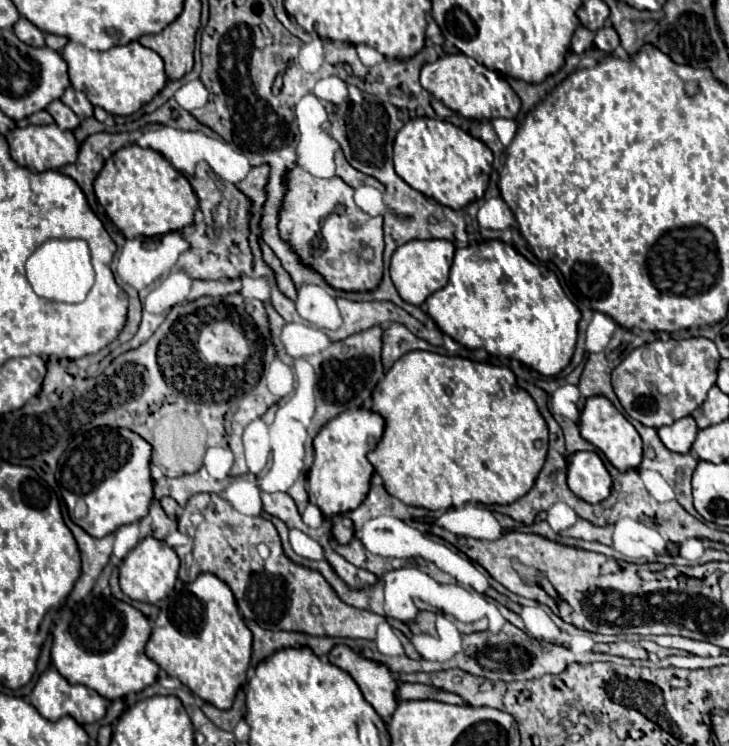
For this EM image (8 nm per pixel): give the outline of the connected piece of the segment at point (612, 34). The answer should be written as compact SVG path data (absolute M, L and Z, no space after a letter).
M604 26L594 34L594 45L604 52L614 52L620 46L620 38L612 26Z

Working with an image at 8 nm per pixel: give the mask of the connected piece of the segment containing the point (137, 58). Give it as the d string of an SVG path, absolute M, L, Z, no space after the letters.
M70 40L64 46L62 56L68 62L68 76L72 86L84 92L94 106L104 108L108 114L134 114L138 108L148 104L166 84L162 58L154 50L144 48L140 42L130 42L126 46L114 46L106 52L96 52L88 50L80 42Z

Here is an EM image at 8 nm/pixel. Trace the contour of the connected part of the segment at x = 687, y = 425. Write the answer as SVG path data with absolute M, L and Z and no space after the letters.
M684 416L680 420L676 420L670 426L662 426L658 430L660 440L664 442L664 446L672 452L680 452L680 454L688 454L694 440L698 434L698 426L694 422L692 416Z

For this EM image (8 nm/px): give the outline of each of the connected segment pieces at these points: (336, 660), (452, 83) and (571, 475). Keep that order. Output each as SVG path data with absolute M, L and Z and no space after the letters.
M338 644L336 648L332 648L328 660L338 668L346 670L356 680L364 698L374 706L374 710L386 722L392 718L392 712L398 706L398 696L396 696L398 680L396 674L386 664L364 658L346 644Z
M444 54L432 64L424 64L420 72L420 84L444 102L450 110L464 118L474 120L494 120L494 118L514 118L520 110L520 98L510 88L505 77L496 71L488 70L473 58L464 54Z
M576 452L568 466L568 486L582 500L596 504L610 496L612 478L596 452Z

